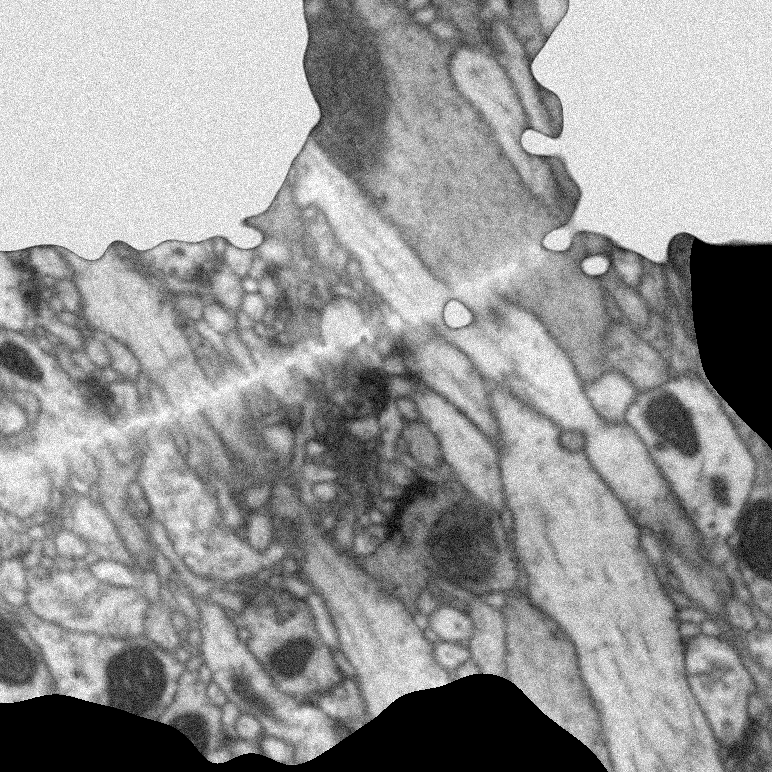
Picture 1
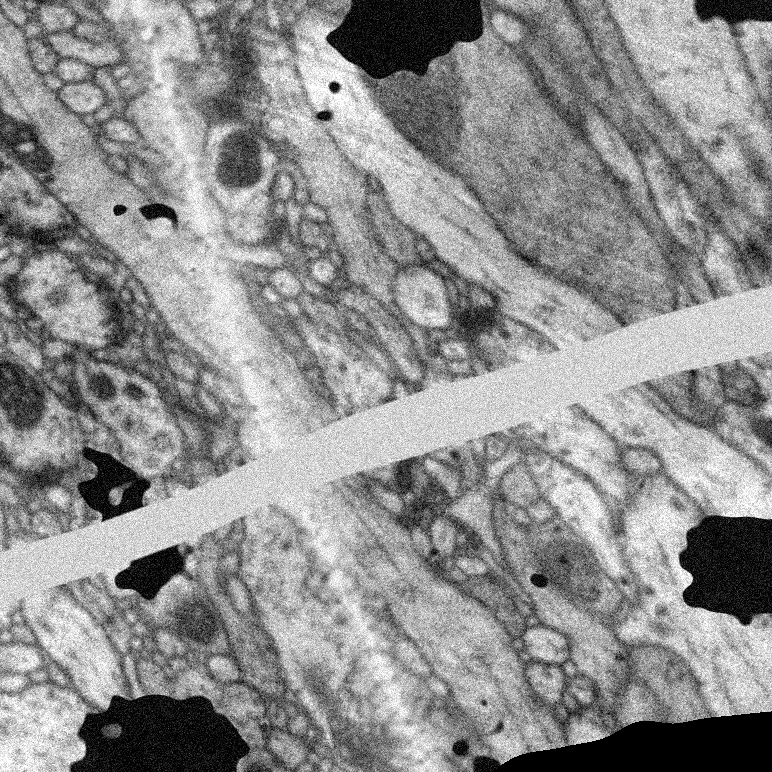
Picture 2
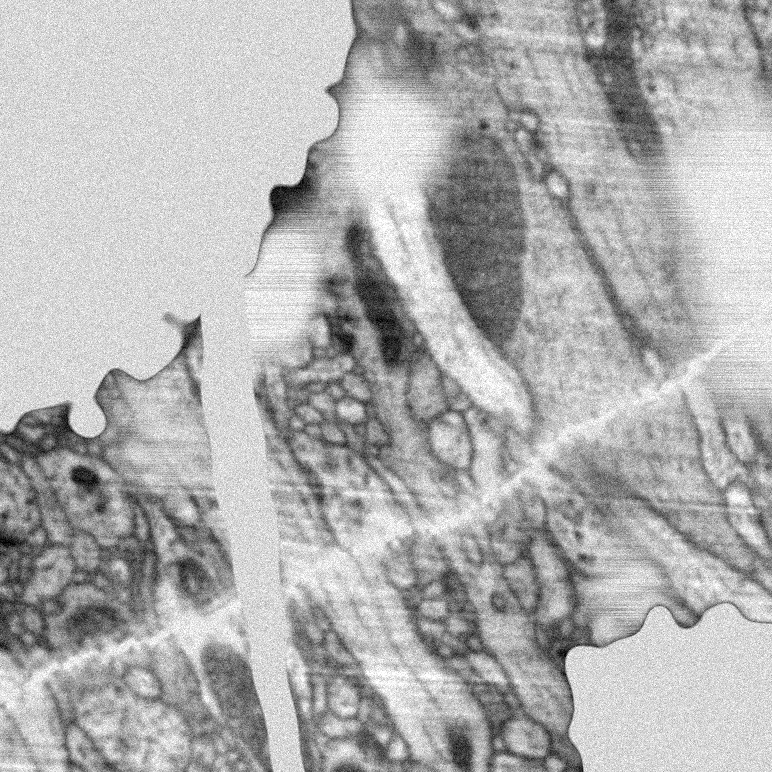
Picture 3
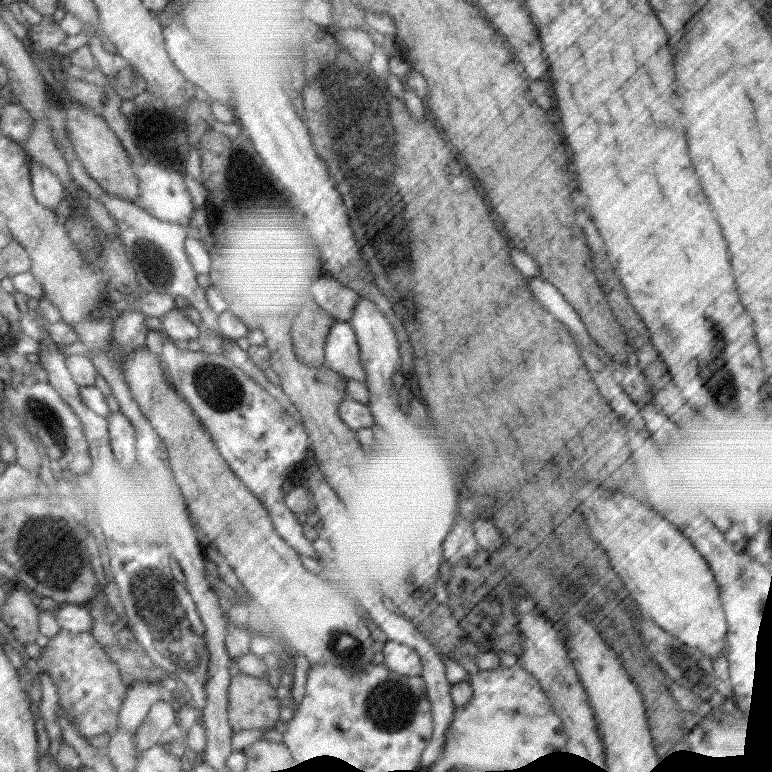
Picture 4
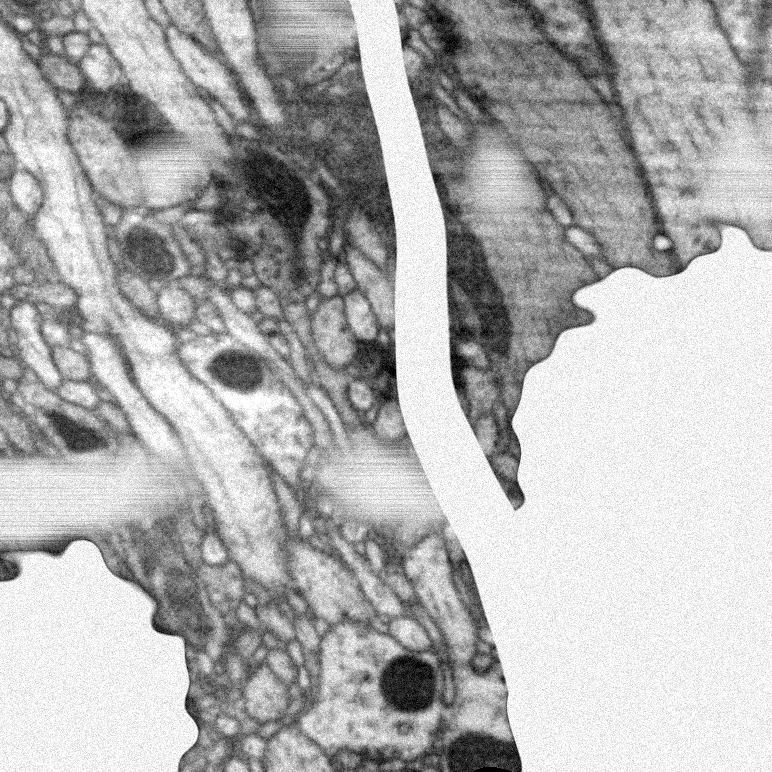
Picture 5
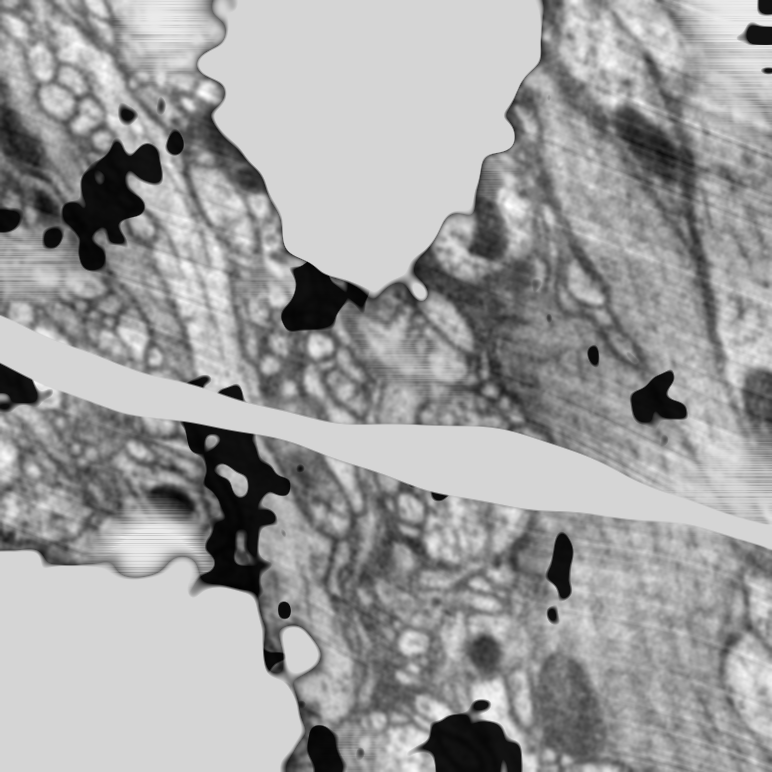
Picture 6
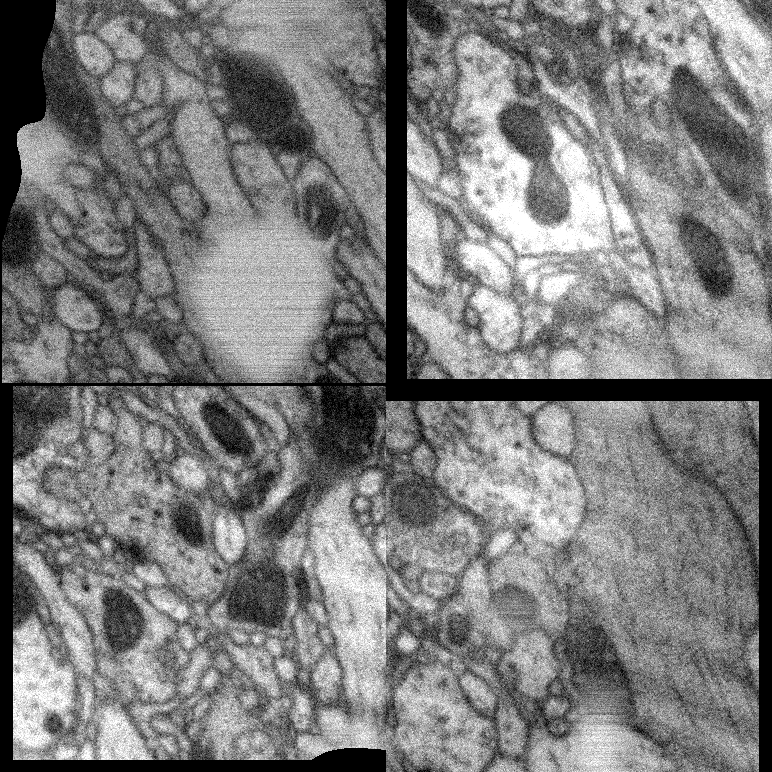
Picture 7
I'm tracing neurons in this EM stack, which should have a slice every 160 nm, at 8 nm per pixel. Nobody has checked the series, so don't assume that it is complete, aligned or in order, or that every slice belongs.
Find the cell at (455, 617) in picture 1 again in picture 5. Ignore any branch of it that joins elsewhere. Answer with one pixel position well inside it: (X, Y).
(407, 632)

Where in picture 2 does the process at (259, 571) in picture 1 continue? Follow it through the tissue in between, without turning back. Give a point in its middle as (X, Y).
(314, 648)

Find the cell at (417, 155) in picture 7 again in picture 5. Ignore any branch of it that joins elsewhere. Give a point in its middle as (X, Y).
(203, 70)

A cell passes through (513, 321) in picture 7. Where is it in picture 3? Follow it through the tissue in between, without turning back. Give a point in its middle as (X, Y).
(449, 441)

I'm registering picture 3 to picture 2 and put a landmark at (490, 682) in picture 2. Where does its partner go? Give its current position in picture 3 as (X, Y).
(465, 771)

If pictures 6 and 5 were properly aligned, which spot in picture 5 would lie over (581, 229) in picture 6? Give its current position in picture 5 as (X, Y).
(525, 142)

